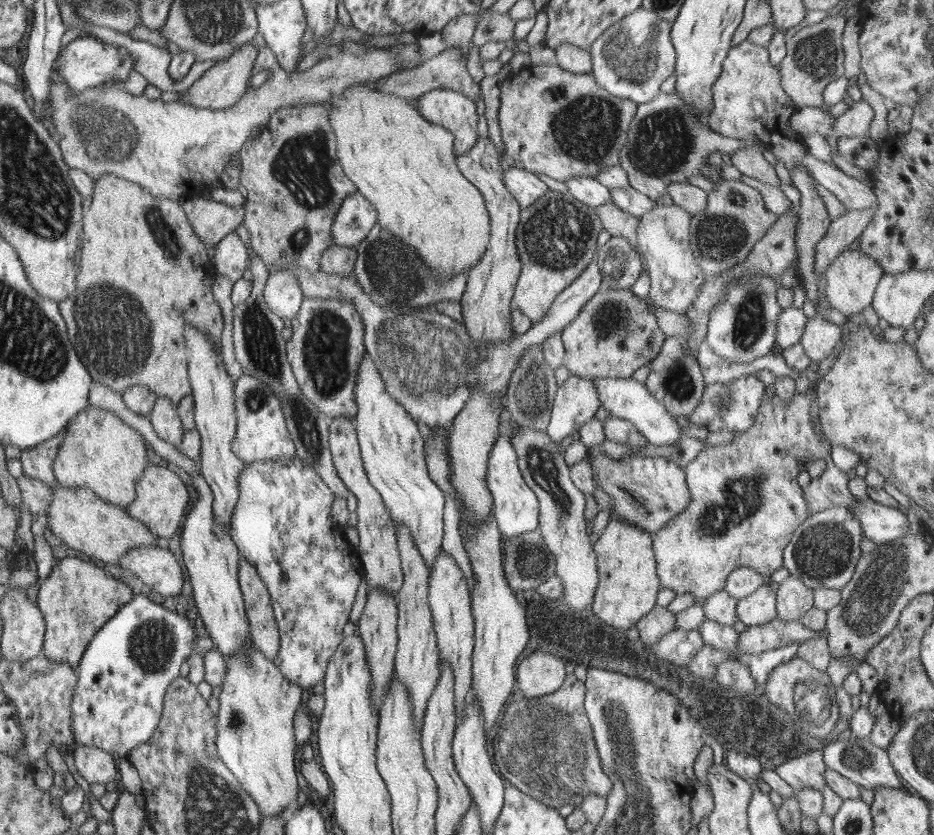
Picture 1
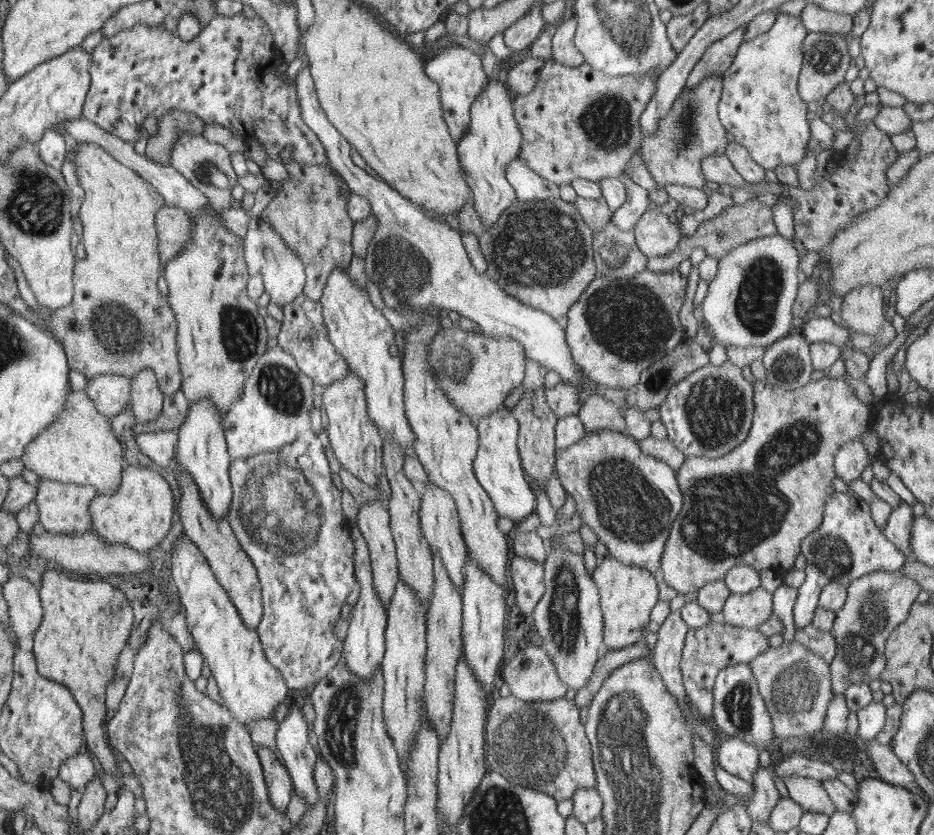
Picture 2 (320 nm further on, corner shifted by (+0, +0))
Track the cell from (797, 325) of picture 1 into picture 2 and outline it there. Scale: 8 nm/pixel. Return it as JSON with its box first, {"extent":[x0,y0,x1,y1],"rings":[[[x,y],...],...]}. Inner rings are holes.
{"extent":[801,317,850,350],"rings":[[[830,317],[809,319],[801,327],[801,335],[807,341],[808,345],[825,341],[827,343],[833,343],[840,350],[850,342],[848,328],[841,328]]]}

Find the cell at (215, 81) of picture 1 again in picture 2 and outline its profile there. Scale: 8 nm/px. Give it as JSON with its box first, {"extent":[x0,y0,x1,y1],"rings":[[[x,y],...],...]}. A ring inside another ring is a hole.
{"extent":[144,110,205,165],"rings":[[[181,110],[170,111],[166,118],[157,121],[157,132],[148,138],[144,156],[153,162],[167,165],[173,143],[183,132],[199,135],[203,130],[205,122],[192,114],[193,112],[184,113]]]}

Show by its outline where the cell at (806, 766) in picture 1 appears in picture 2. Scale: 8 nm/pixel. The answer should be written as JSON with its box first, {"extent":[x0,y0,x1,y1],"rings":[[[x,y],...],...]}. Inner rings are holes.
{"extent":[783,774,834,814],"rings":[[[790,774],[783,782],[789,799],[796,802],[804,813],[833,814],[834,804],[819,781]]]}

